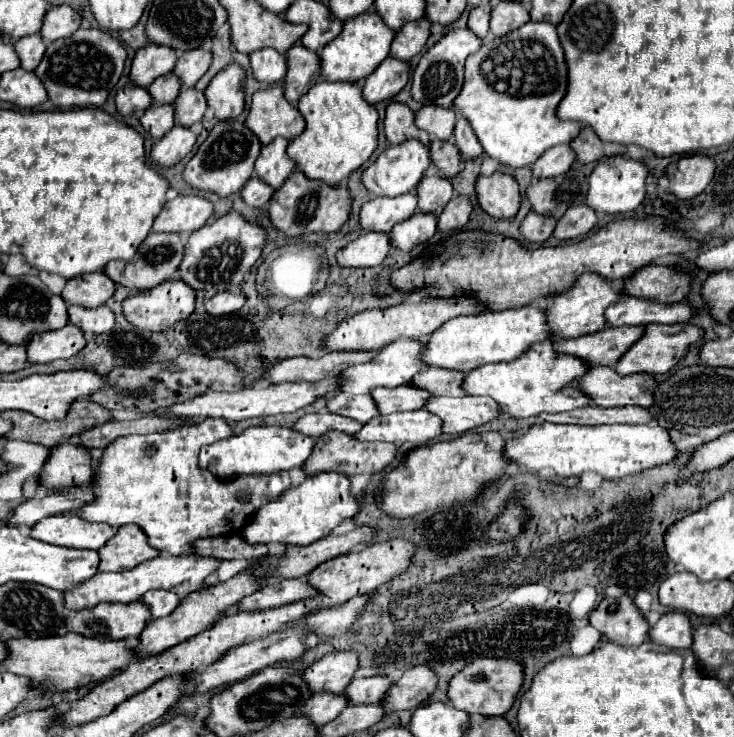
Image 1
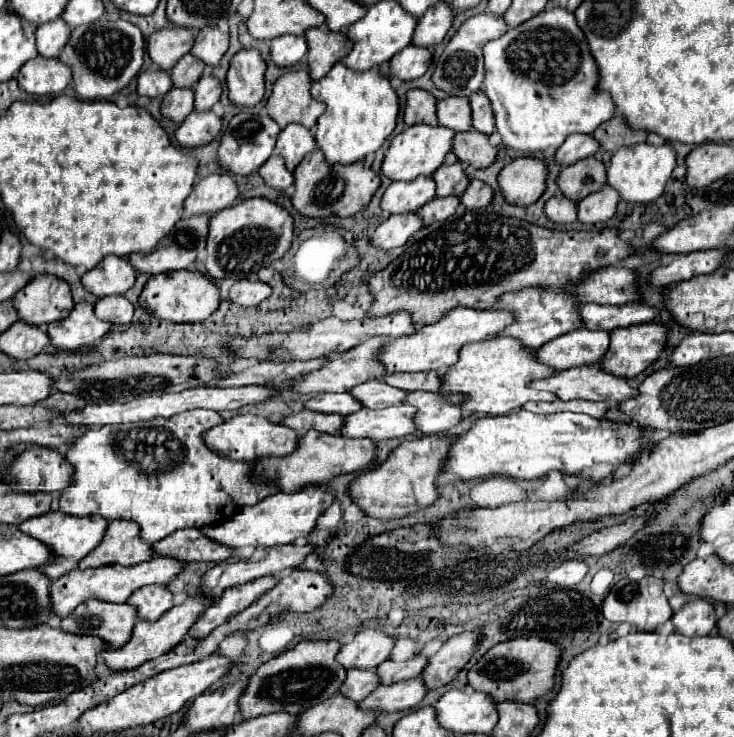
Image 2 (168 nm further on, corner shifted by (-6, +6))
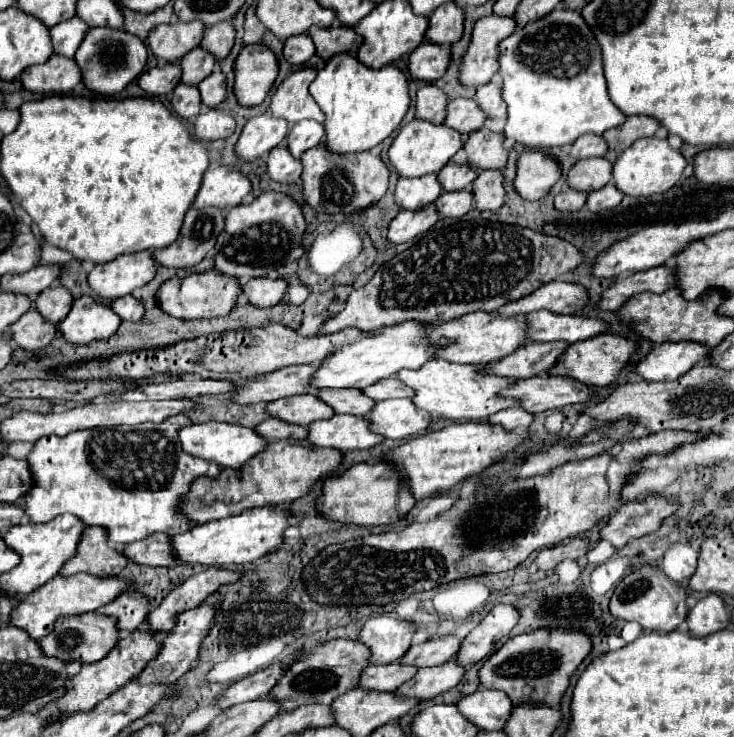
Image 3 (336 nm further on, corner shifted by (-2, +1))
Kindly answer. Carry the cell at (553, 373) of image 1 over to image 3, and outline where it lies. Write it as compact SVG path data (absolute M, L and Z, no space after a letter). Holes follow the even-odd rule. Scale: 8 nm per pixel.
M430 359L416 371L410 371L410 369L398 371L396 377L404 385L414 389L412 401L418 409L424 409L432 415L440 415L450 421L484 421L488 415L516 405L514 399L502 399L498 395L498 391L508 387L508 379L502 379L496 375L480 375L478 367Z

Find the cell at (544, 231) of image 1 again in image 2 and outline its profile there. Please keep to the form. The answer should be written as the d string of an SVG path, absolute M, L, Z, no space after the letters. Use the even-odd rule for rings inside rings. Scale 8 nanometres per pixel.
M552 196L544 204L544 214L556 224L576 222L576 202L570 202L568 198L562 196Z

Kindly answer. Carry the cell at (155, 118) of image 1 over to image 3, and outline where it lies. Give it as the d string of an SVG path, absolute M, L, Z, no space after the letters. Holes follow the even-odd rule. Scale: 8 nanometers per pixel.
M180 83L180 85L174 89L172 107L174 107L174 111L176 111L182 119L192 119L192 117L196 117L196 115L200 113L200 105L202 105L202 99L200 99L198 87Z

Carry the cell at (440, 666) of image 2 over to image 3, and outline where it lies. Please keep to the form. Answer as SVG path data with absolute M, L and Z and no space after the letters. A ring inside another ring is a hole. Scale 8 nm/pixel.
M498 603L482 619L482 623L464 639L456 659L462 659L462 663L466 663L466 667L468 667L468 665L474 665L478 661L482 661L484 657L488 657L492 653L494 645L502 637L508 637L508 633L514 629L514 625L520 619L518 613L520 611L514 605Z

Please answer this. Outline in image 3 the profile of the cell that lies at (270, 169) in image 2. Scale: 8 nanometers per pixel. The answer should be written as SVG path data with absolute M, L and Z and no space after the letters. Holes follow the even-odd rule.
M282 143L268 153L268 175L278 183L296 183L302 175L302 163Z

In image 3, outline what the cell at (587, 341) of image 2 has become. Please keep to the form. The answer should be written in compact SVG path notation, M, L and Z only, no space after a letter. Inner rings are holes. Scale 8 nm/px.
M526 343L514 353L488 363L482 373L498 375L506 379L524 379L546 373L556 361L558 355L568 347L568 343Z

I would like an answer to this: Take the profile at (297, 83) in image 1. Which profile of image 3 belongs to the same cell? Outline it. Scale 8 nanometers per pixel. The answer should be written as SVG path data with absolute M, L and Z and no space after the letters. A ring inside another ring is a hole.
M338 21L330 27L310 27L310 37L314 39L316 53L324 59L330 59L332 55L342 51L356 53L362 45L362 35Z

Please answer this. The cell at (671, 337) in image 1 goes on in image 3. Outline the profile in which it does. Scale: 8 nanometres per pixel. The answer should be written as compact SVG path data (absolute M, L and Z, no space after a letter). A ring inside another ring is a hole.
M598 333L590 339L572 343L556 361L552 369L548 369L548 375L562 375L562 377L572 377L578 379L584 385L590 387L606 387L612 381L618 379L618 373L626 367L630 355L636 351L636 345L630 339L624 339L614 333Z

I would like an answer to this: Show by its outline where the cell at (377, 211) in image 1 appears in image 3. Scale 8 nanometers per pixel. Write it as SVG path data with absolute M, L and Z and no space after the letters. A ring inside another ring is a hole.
M438 173L422 175L422 177L400 177L396 185L396 203L402 209L416 211L430 203L434 203L442 195L442 185L438 181Z

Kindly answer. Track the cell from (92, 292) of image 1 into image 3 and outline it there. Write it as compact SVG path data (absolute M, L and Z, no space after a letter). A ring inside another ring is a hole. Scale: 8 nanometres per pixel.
M146 249L130 255L120 255L110 263L96 265L88 275L88 283L100 297L118 299L150 283L156 275L156 269L158 263L154 261L152 251Z

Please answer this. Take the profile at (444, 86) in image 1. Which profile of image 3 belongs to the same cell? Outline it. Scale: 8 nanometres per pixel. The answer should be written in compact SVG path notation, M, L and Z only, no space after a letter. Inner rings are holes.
M486 15L476 21L474 37L462 59L460 81L466 87L480 87L498 71L498 43L516 29L514 17Z

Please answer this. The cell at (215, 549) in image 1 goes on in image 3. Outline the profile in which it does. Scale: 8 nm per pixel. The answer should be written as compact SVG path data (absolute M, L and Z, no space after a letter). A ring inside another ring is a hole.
M154 533L146 539L134 541L124 547L122 555L138 565L150 565L150 567L174 567L178 561L172 555L170 537L166 533Z

